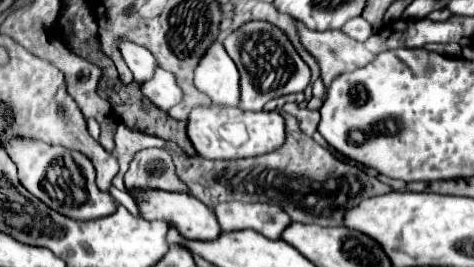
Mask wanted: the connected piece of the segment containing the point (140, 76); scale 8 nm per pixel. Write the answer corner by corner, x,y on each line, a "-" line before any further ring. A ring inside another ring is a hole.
122,40
118,44
118,48
120,48
122,58
128,64
128,68
132,70
134,80
138,84
140,82
148,82
148,78
152,78
152,74
160,68
156,58
152,58
152,52
148,52
144,46
138,46
138,44

